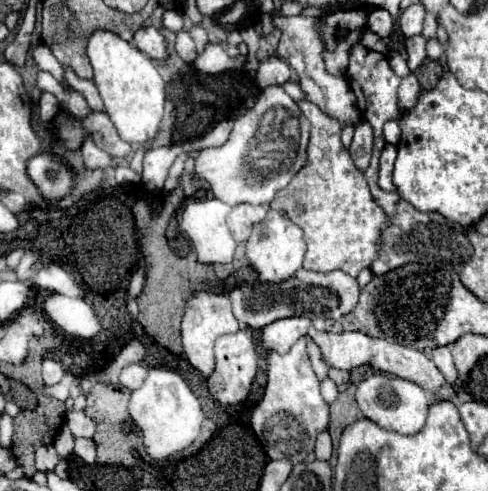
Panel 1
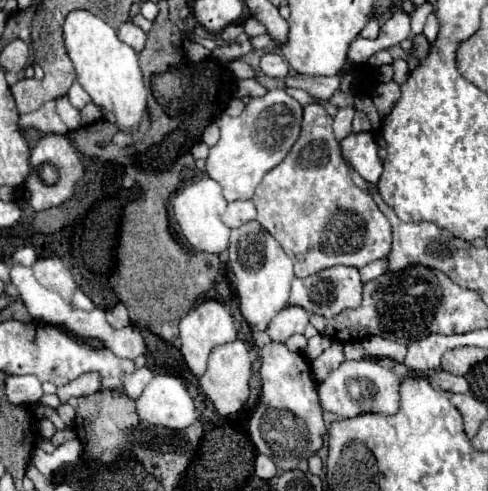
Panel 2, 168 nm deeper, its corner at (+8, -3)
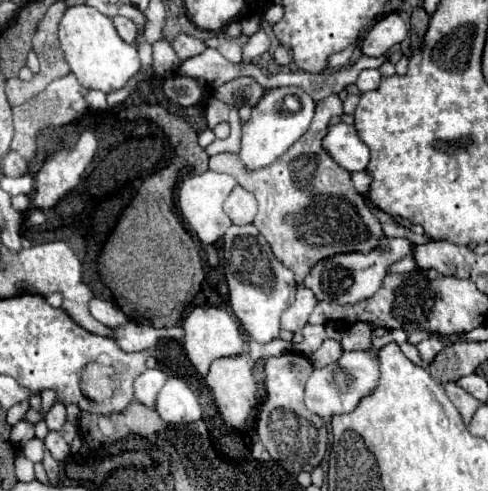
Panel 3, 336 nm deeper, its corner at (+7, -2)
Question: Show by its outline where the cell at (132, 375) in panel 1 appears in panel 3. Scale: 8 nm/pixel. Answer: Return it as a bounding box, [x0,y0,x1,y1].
[133,369,167,407]

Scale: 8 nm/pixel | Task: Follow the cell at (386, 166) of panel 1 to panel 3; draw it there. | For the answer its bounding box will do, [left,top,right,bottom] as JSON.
[323,121,371,173]

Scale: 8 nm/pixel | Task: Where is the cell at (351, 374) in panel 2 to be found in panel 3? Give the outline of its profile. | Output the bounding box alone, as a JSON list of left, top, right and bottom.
[305,351,379,417]

